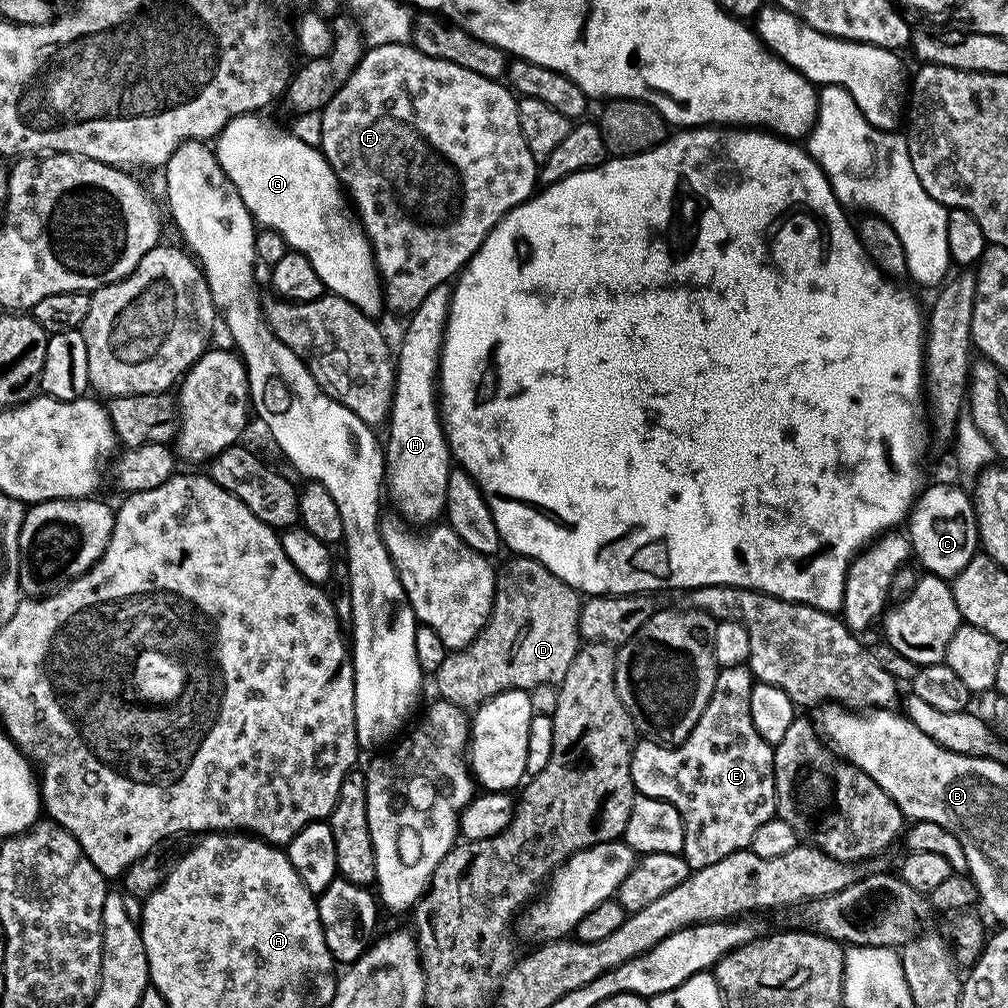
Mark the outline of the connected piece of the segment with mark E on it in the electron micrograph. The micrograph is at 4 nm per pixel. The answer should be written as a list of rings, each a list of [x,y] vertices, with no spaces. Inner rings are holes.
[[[744,664],[721,667],[716,674],[714,694],[698,726],[682,743],[675,746],[655,744],[641,739],[632,749],[630,774],[632,784],[641,796],[670,802],[678,810],[684,823],[683,858],[689,869],[705,868],[735,852],[745,851],[754,838],[754,830],[762,822],[776,816],[776,783],[774,782],[773,745],[768,744],[754,730],[754,718],[750,718],[750,690],[754,683],[752,672]]]

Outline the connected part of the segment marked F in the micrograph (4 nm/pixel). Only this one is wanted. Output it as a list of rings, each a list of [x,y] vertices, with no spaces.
[[[407,42],[369,47],[361,56],[350,78],[346,78],[336,89],[330,102],[320,112],[319,150],[334,170],[334,174],[346,189],[354,205],[360,227],[364,229],[364,235],[372,246],[372,257],[376,260],[376,270],[380,273],[380,282],[384,290],[384,303],[389,309],[392,307],[396,312],[410,314],[419,306],[422,298],[430,294],[430,290],[434,290],[439,284],[448,284],[467,264],[470,257],[479,250],[492,227],[514,206],[518,206],[533,195],[538,184],[538,162],[530,154],[526,140],[520,133],[517,103],[517,97],[512,89],[500,80],[491,80],[482,74],[474,74],[474,70],[454,66],[454,62],[430,58]]]

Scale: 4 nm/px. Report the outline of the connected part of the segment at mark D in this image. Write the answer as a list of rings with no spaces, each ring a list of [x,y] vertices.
[[[513,555],[504,565],[499,565],[496,574],[496,593],[492,612],[484,623],[484,629],[466,647],[449,651],[448,657],[434,673],[439,699],[449,700],[465,710],[475,709],[492,696],[511,688],[533,690],[539,684],[559,686],[574,662],[576,652],[582,646],[578,618],[580,617],[581,593],[570,587],[562,578],[550,574],[546,566],[528,556]]]

